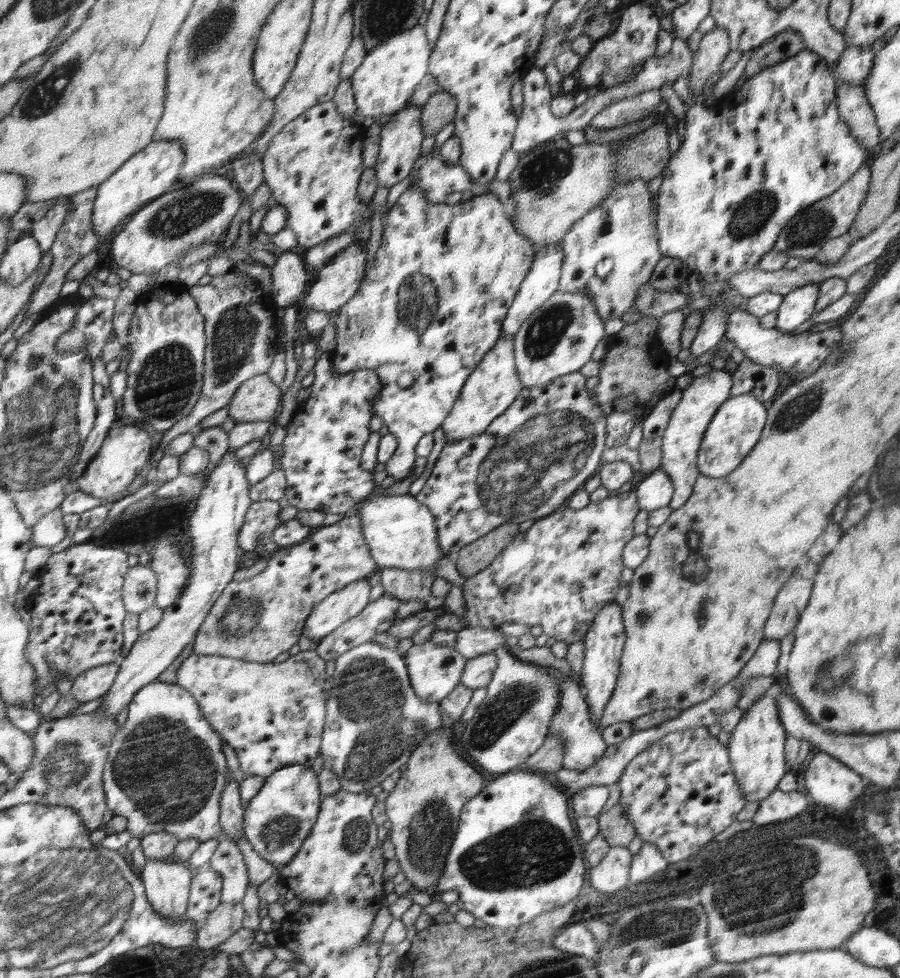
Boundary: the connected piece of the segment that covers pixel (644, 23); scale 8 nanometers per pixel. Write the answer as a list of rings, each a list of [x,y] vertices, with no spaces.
[[[635,3],[618,14],[616,30],[594,42],[590,53],[583,58],[582,66],[575,76],[577,83],[586,87],[604,86],[612,88],[628,80],[634,70],[640,70],[646,62],[654,58],[660,32],[660,21],[650,3]]]

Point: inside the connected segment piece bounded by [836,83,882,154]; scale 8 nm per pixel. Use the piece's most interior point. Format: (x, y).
(853, 108)

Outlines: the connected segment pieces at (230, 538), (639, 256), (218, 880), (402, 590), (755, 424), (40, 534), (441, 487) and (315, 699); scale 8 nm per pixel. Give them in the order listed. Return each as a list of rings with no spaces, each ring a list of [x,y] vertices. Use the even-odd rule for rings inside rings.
[[[226,451],[217,465],[209,470],[205,487],[202,489],[200,496],[197,498],[197,506],[190,517],[190,536],[192,536],[192,564],[190,568],[190,577],[188,584],[184,587],[182,595],[172,607],[164,609],[164,615],[160,623],[152,627],[152,630],[144,633],[138,633],[136,644],[132,652],[121,663],[119,678],[115,686],[105,695],[105,701],[100,706],[107,715],[118,716],[124,708],[132,704],[135,700],[136,693],[143,689],[144,686],[151,685],[152,682],[158,681],[158,676],[180,656],[180,652],[194,640],[194,636],[199,632],[207,615],[210,613],[212,606],[218,601],[223,590],[231,585],[232,574],[238,570],[238,556],[240,556],[240,546],[238,546],[238,530],[246,522],[247,510],[250,508],[252,499],[250,497],[251,483],[246,482],[247,470],[236,460],[235,451]]]
[[[635,178],[614,186],[606,201],[600,203],[596,209],[585,214],[575,225],[572,225],[570,232],[560,242],[563,263],[557,291],[580,293],[591,298],[595,302],[604,324],[613,318],[624,318],[624,312],[630,310],[632,304],[638,300],[639,290],[648,284],[654,267],[663,257],[657,230],[658,213],[656,213],[656,209],[652,211],[652,208],[655,208],[654,201],[656,200],[653,200],[647,183],[643,178]],[[604,258],[612,258],[612,268],[604,278],[601,278],[596,275],[594,269],[596,264],[602,262]]]
[[[209,862],[199,866],[192,881],[188,919],[199,929],[206,917],[222,902],[223,877]]]
[[[384,568],[381,571],[381,583],[384,596],[392,596],[396,600],[420,600],[425,602],[425,610],[442,608],[443,596],[433,596],[434,576],[428,572],[412,572],[402,568]]]
[[[750,393],[732,397],[732,402],[728,402],[720,414],[716,414],[716,422],[712,422],[708,438],[704,438],[704,450],[699,450],[703,475],[720,478],[730,474],[760,440],[762,428],[765,428],[764,422],[767,422],[766,406],[762,402],[750,396]]]
[[[57,508],[46,513],[34,527],[35,545],[54,547],[68,538],[70,530],[65,523],[65,512]]]
[[[568,373],[564,377],[555,378],[550,384],[546,384],[543,388],[539,386],[523,387],[514,399],[514,402],[504,411],[498,418],[492,420],[488,428],[480,434],[480,438],[468,438],[468,440],[452,441],[444,445],[440,452],[430,477],[426,481],[423,489],[415,497],[431,509],[431,513],[435,515],[437,527],[439,528],[439,543],[443,546],[444,555],[455,555],[464,546],[471,545],[481,537],[485,537],[492,530],[508,523],[528,522],[528,519],[534,518],[538,522],[541,518],[548,517],[552,512],[564,510],[568,507],[568,502],[575,496],[579,490],[585,490],[584,486],[588,486],[588,482],[592,482],[592,478],[596,478],[596,474],[600,472],[601,466],[604,466],[604,450],[608,450],[606,442],[606,426],[608,426],[608,414],[603,413],[602,407],[599,405],[594,393],[588,393],[584,384],[586,384],[587,376],[576,373]]]
[[[299,651],[294,656],[287,656],[281,661],[274,661],[272,663],[246,662],[245,660],[232,657],[221,657],[216,655],[200,656],[192,653],[188,658],[182,661],[181,665],[182,666],[180,666],[178,672],[176,672],[177,680],[175,684],[195,695],[196,702],[198,703],[202,714],[222,736],[224,741],[228,743],[228,746],[230,746],[230,748],[236,753],[237,759],[239,760],[240,770],[246,774],[246,776],[260,775],[270,777],[272,773],[275,773],[276,770],[282,769],[283,766],[286,765],[301,764],[312,766],[314,760],[318,758],[318,754],[321,754],[320,736],[323,736],[322,726],[325,725],[324,714],[327,714],[327,708],[324,708],[324,704],[327,704],[326,694],[324,694],[326,664],[324,664],[324,658],[316,651]]]

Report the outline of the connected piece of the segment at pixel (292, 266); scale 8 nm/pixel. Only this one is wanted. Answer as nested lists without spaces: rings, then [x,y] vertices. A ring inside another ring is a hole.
[[[287,251],[277,256],[271,271],[271,293],[275,294],[276,304],[285,307],[287,304],[299,302],[299,296],[311,277],[305,269],[301,252]]]

